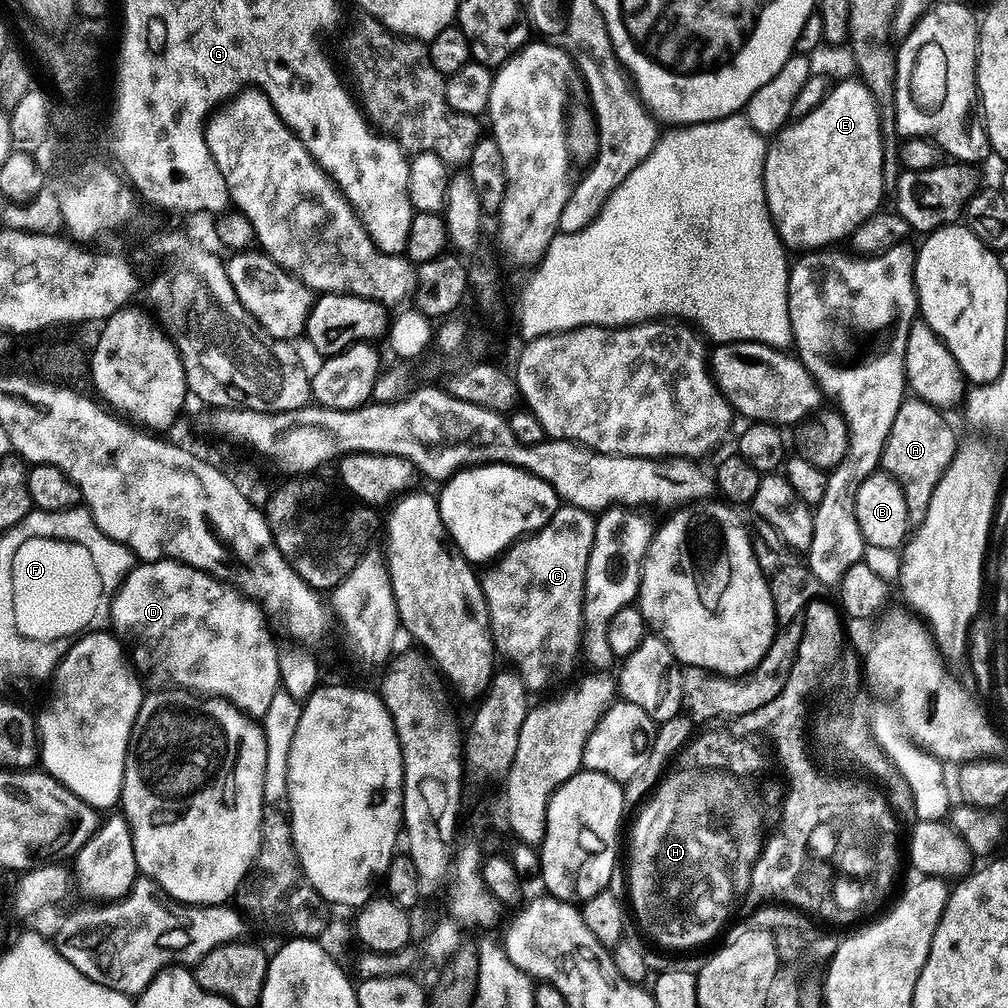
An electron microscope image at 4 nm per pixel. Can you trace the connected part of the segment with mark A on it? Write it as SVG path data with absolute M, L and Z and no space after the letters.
M905 398L894 414L894 426L890 426L888 441L880 459L880 468L893 476L906 498L908 519L918 522L926 514L930 494L934 486L948 469L948 463L957 450L958 439L952 433L950 425L944 421L945 413L919 398Z

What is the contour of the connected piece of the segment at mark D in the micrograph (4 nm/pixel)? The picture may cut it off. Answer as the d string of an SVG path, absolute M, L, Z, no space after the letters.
M150 560L140 562L132 568L129 574L121 582L116 595L112 599L112 615L110 617L111 627L116 636L123 641L125 645L131 646L130 657L135 665L135 669L140 674L149 672L156 680L169 680L172 684L182 684L186 688L194 688L224 700L229 700L236 707L243 709L253 718L261 718L269 709L270 698L274 697L277 689L280 688L280 675L278 674L278 645L272 641L272 636L268 633L268 624L264 621L266 612L256 600L249 598L239 588L217 579L209 572L203 572L202 569L195 568L190 564L183 564L178 560Z

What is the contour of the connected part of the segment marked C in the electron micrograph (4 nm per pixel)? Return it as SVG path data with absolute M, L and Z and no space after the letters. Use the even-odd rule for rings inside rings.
M561 506L537 532L521 536L500 553L495 562L482 572L484 597L492 623L492 640L501 657L509 660L520 676L524 687L533 693L540 692L547 684L560 680L572 672L576 652L582 648L582 602L586 582L586 562L594 542L597 517L584 508Z

